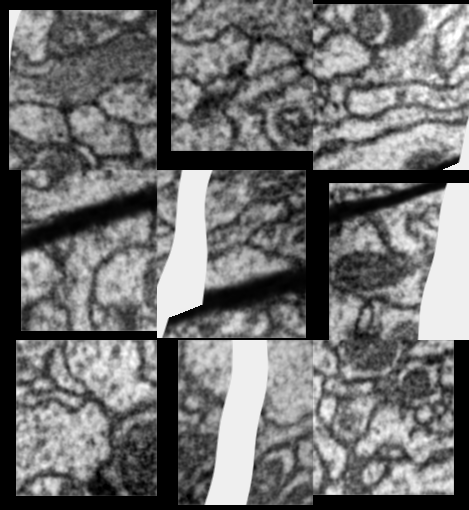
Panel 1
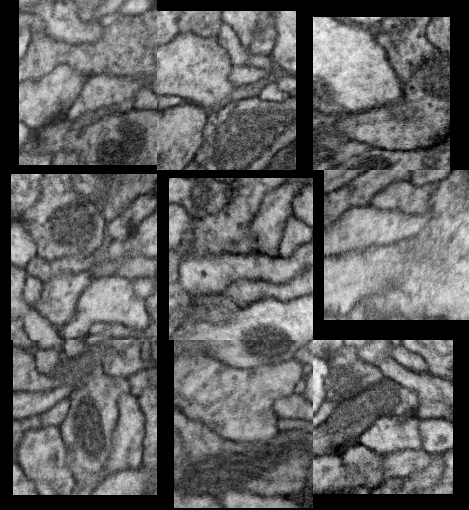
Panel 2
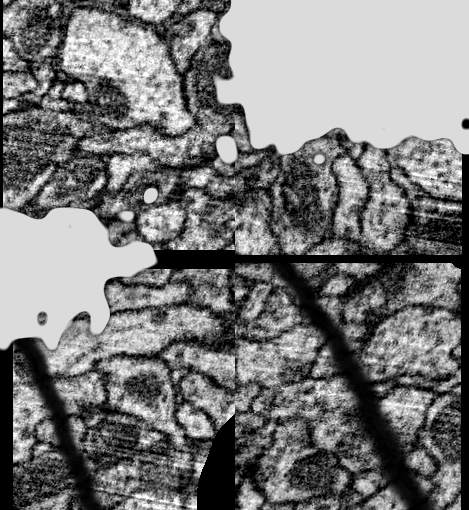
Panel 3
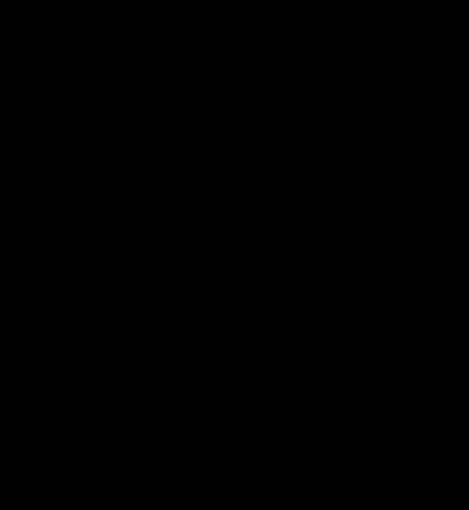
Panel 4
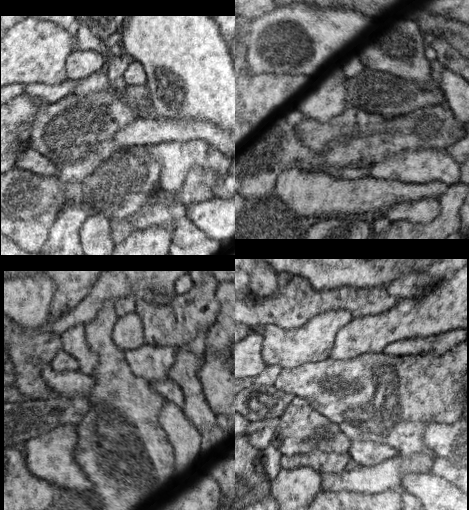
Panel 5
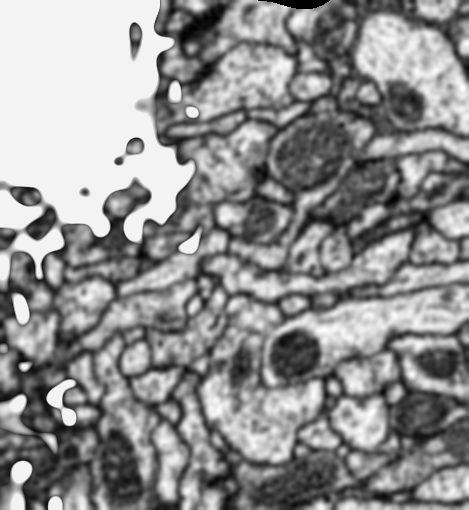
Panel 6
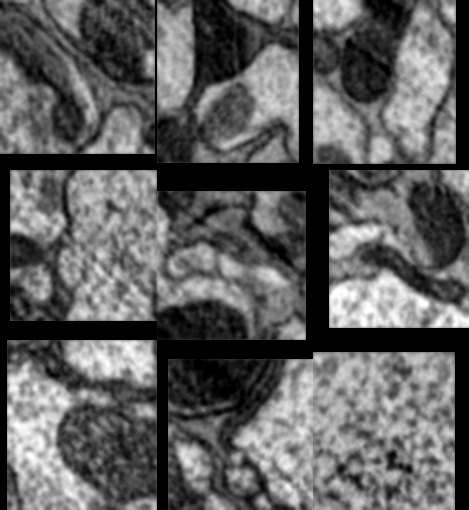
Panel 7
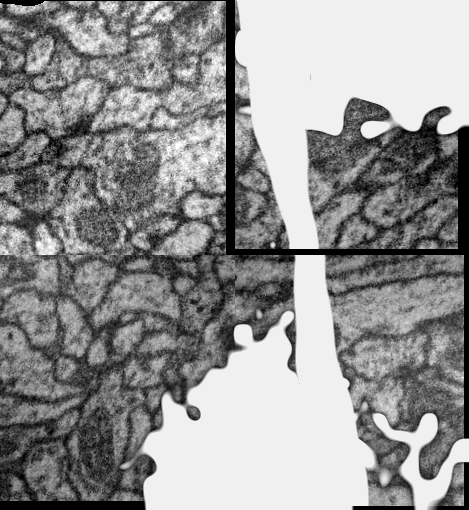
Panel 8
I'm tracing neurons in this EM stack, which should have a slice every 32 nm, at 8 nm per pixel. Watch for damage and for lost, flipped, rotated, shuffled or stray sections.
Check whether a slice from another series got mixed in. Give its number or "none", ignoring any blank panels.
7

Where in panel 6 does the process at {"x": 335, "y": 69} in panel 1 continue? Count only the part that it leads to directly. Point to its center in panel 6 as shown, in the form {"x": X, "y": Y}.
{"x": 185, "y": 264}

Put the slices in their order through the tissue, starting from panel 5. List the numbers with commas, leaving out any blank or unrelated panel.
5, 6, 3, 8, 2, 1

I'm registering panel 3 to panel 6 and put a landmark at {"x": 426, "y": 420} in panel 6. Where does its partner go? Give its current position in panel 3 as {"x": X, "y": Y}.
{"x": 124, "y": 444}

